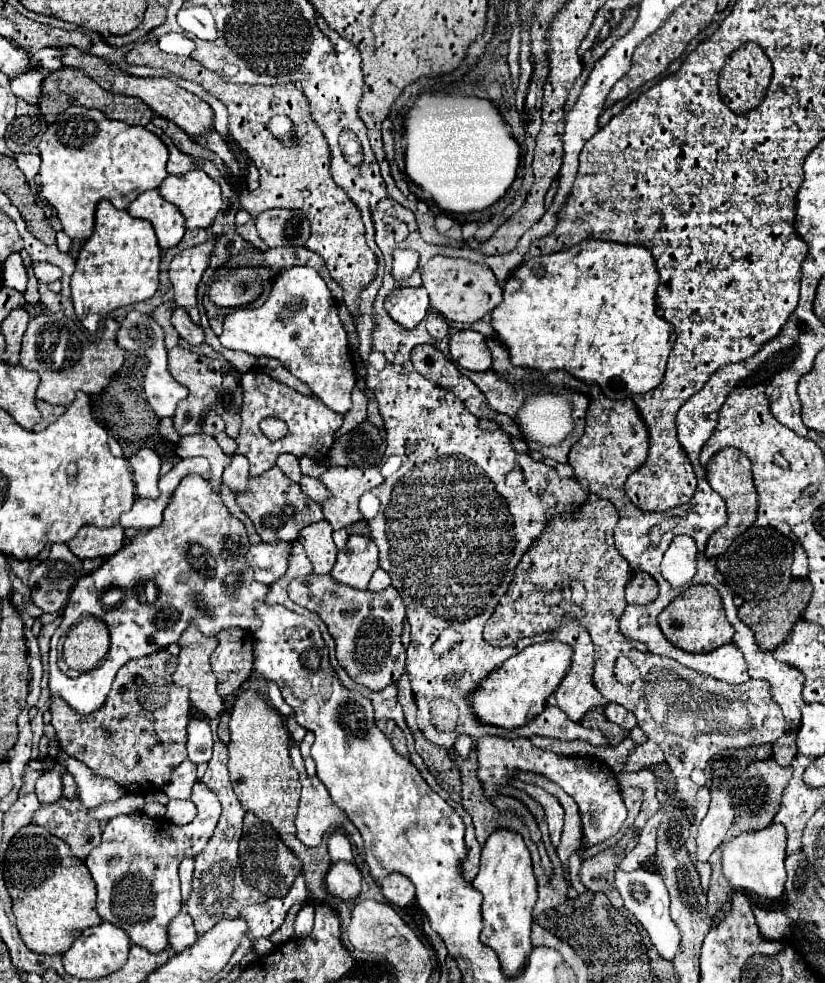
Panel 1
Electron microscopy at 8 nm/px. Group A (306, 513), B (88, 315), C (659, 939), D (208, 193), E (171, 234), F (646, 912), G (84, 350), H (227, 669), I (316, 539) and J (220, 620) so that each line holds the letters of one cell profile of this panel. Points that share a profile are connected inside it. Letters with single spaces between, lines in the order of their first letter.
A
B
C F
D
E
G
H
I
J

